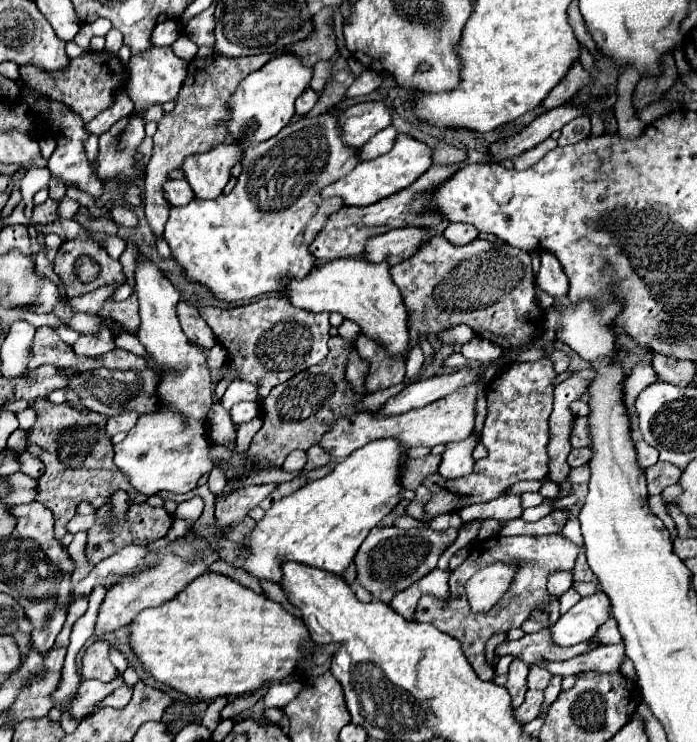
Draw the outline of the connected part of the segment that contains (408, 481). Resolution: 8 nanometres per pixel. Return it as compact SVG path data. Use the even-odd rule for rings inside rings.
M426 455L420 459L406 459L404 463L404 475L402 475L402 487L406 489L418 489L424 479L428 479L428 475L438 473L440 467L440 455Z

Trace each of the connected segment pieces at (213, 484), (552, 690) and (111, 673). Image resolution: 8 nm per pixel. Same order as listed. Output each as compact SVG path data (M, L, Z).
M214 465L214 467L212 467L212 471L210 471L208 487L210 487L210 491L212 491L214 495L218 495L218 493L224 489L224 485L226 485L226 479L224 479L224 471L220 471L220 467L218 467L218 465Z
M554 675L552 677L552 681L550 681L550 685L546 687L546 691L544 691L544 697L546 697L546 701L544 701L544 707L542 707L542 711L560 695L560 691L562 691L562 687L560 687L560 683L562 683L562 675Z
M98 639L94 641L84 657L82 657L82 679L100 679L100 681L110 681L118 677L118 669L110 663L108 659L108 641Z

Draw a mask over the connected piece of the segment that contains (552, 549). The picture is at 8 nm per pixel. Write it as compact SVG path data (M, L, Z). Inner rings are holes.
M498 535L498 537L486 539L484 543L474 543L468 559L452 571L452 603L448 605L448 609L440 609L438 605L442 605L442 603L436 601L434 597L424 597L424 601L418 603L416 621L432 623L436 629L440 629L448 635L454 635L454 639L460 639L462 649L470 661L472 669L476 671L476 675L484 681L490 681L494 677L494 669L486 663L486 657L484 657L488 639L496 633L506 633L512 627L520 627L528 619L530 611L542 609L542 601L548 597L548 591L546 591L548 575L556 573L556 571L570 571L574 567L574 561L580 551L582 549L576 543L572 543L570 539L566 539L562 535L540 535L540 537L528 537L528 535L500 537ZM494 561L514 563L518 567L516 575L512 579L512 587L510 587L508 595L502 595L500 603L496 603L496 605L504 605L496 613L474 613L468 607L468 597L464 595L464 583L476 571L492 565Z

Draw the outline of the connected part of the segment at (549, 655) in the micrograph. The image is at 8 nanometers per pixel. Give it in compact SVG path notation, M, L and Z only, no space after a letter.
M544 627L536 633L524 635L518 641L504 641L500 647L496 647L498 655L514 655L524 659L528 665L534 665L538 659L550 659L550 661L564 661L572 659L576 655L582 655L586 651L592 651L600 647L596 641L584 641L580 645L572 647L552 647L552 637L550 637L550 627Z

